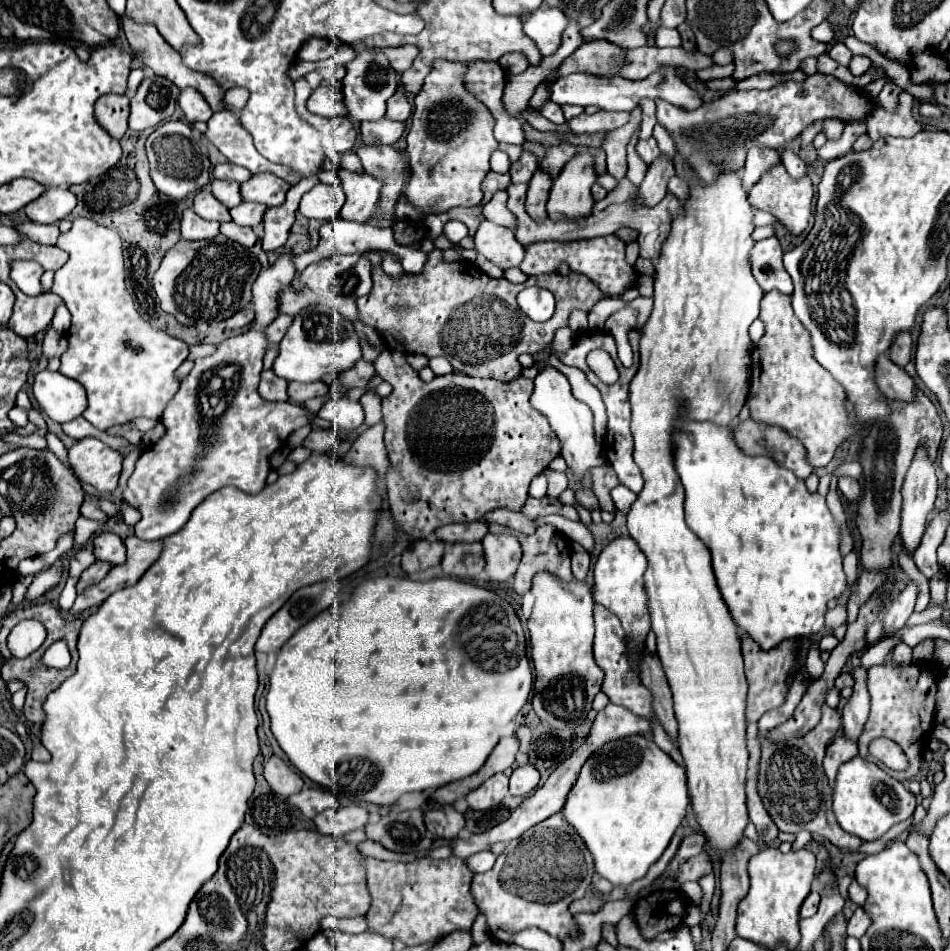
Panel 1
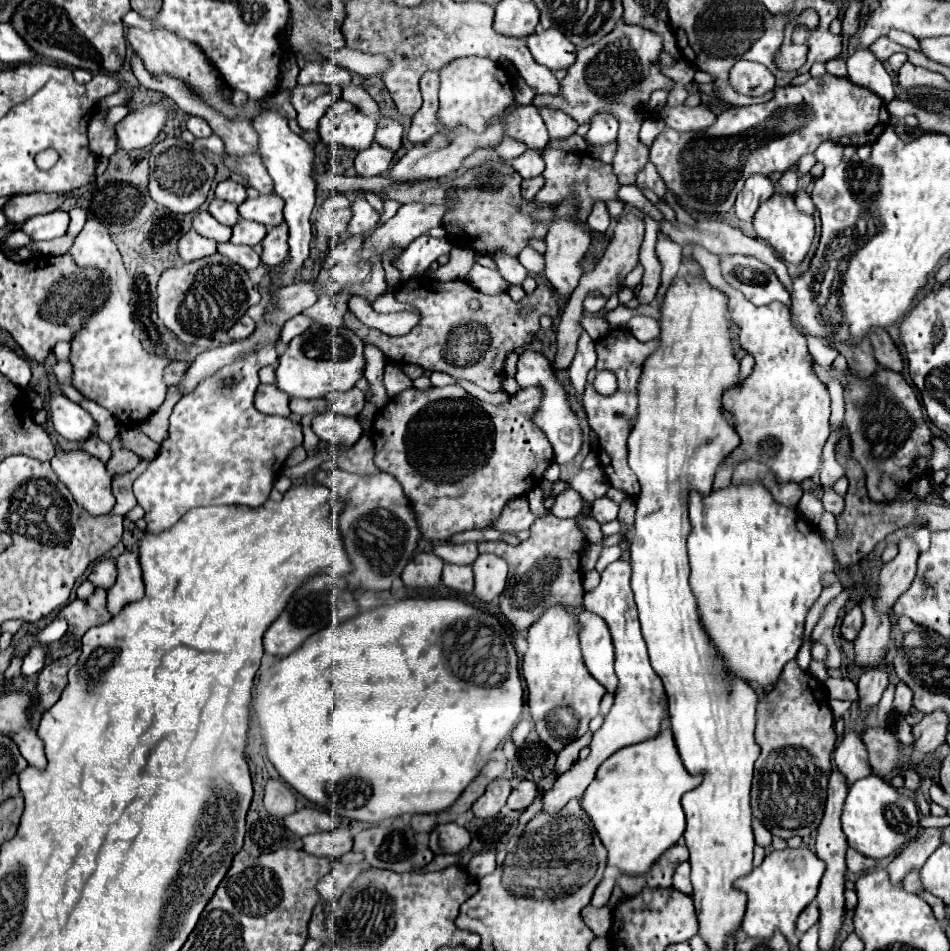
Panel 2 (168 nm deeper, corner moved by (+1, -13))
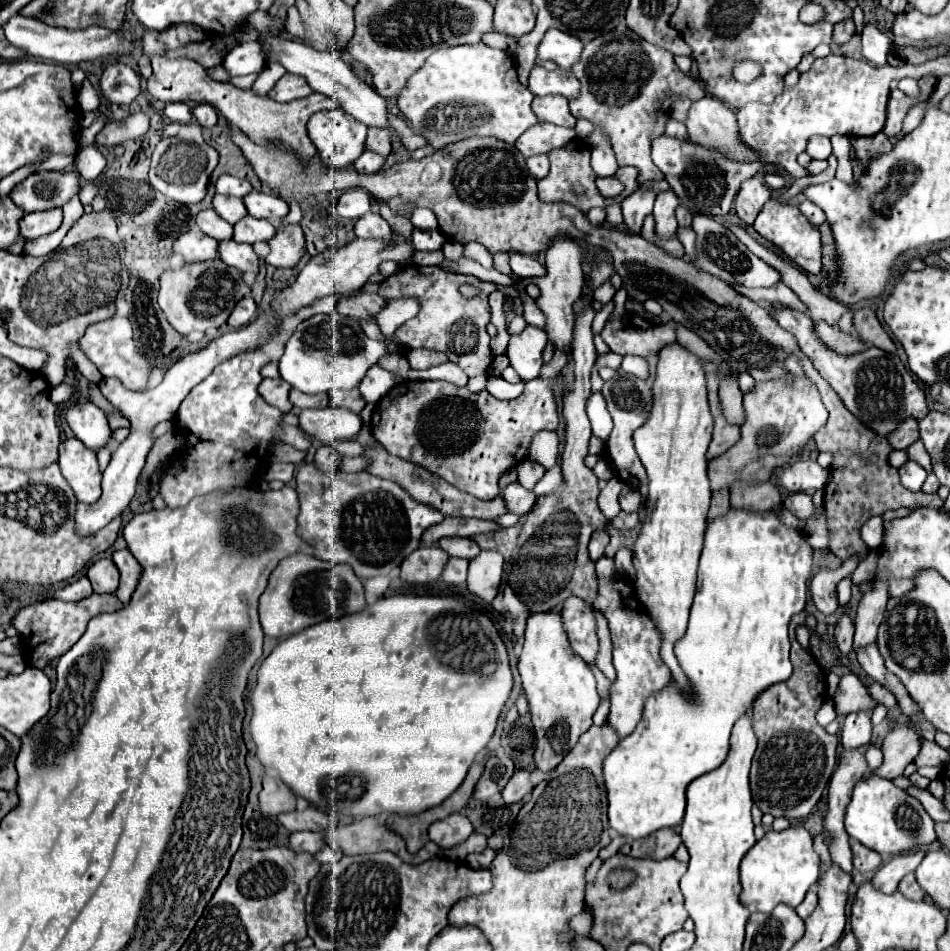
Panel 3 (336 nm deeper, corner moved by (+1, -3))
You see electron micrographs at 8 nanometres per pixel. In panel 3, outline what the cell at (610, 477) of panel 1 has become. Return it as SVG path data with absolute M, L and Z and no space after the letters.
M624 486L622 492L620 492L620 506L622 506L622 510L626 510L626 512L638 510L638 506L642 506L642 496L640 496L640 492L636 492L636 490L630 488L630 486Z

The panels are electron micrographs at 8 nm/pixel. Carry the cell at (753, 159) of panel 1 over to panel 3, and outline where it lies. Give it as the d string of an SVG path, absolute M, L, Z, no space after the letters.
M748 178L736 196L736 214L742 222L752 224L762 206L772 198L770 188L760 178Z

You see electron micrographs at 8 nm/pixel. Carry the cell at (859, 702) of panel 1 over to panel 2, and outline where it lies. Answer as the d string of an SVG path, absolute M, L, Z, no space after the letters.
M856 732L844 734L834 752L834 762L842 776L848 780L848 786L872 774L872 768L868 768L868 752L864 752L864 744Z

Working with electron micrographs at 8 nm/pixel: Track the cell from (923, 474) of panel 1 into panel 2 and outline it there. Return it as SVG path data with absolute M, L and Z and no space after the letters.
M902 538L898 542L898 556L882 566L876 586L876 612L888 612L892 614L892 606L902 596L914 576L916 576L916 562L918 562L918 548L908 538Z

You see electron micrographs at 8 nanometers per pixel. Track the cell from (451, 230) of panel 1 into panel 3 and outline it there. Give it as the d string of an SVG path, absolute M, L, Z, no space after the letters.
M416 208L416 210L412 212L410 222L414 224L414 228L426 228L426 230L438 228L436 216L434 216L434 214L432 214L432 210L428 210L428 208Z

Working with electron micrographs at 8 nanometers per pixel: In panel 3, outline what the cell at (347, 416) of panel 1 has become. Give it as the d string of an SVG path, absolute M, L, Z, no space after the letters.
M308 408L300 412L300 428L318 438L320 442L340 442L350 440L362 428L358 414L352 414L344 408Z

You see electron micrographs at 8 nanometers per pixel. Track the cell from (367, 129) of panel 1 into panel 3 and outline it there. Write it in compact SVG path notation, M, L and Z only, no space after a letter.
M364 150L364 152L360 154L360 158L354 162L354 168L356 168L360 174L374 174L374 172L382 170L384 160L386 160L384 156L380 156L380 154L372 152L372 150Z

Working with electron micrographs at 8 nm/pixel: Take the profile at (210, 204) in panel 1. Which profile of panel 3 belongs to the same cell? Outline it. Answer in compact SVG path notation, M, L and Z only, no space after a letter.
M208 208L208 210L202 210L198 216L196 216L196 224L200 226L200 230L216 240L228 240L232 238L232 224L228 224L224 218L220 218L216 214L214 208Z

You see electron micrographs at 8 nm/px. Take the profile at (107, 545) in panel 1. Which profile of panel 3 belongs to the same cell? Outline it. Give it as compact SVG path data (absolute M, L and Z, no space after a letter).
M100 558L88 568L88 580L92 582L94 592L116 592L118 586L118 568L110 558Z

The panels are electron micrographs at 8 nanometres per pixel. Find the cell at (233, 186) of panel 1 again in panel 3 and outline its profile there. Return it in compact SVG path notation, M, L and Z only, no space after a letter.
M222 194L214 196L214 210L230 224L236 224L238 220L242 220L248 214L246 206L242 204L242 198L222 196Z

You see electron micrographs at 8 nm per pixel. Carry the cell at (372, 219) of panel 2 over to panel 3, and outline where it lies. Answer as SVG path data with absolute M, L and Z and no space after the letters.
M368 212L354 224L354 232L360 238L388 238L388 230L388 222L378 212Z

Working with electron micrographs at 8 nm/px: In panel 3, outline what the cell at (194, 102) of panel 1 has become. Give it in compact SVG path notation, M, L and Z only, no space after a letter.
M198 104L198 106L194 106L192 114L194 114L194 118L198 120L200 126L208 126L210 128L210 126L214 126L218 122L216 110L210 104Z

